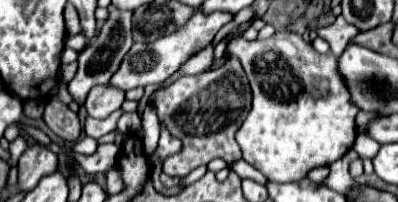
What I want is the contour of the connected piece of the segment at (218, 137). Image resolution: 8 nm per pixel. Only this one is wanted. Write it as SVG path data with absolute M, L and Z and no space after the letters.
M238 58L230 60L204 74L182 76L176 82L166 84L164 90L150 94L158 108L158 118L166 122L168 130L184 142L180 154L164 160L164 172L170 176L188 176L194 168L208 164L214 158L222 158L228 164L242 158L242 150L236 142L236 132L252 108L252 90L246 72Z

